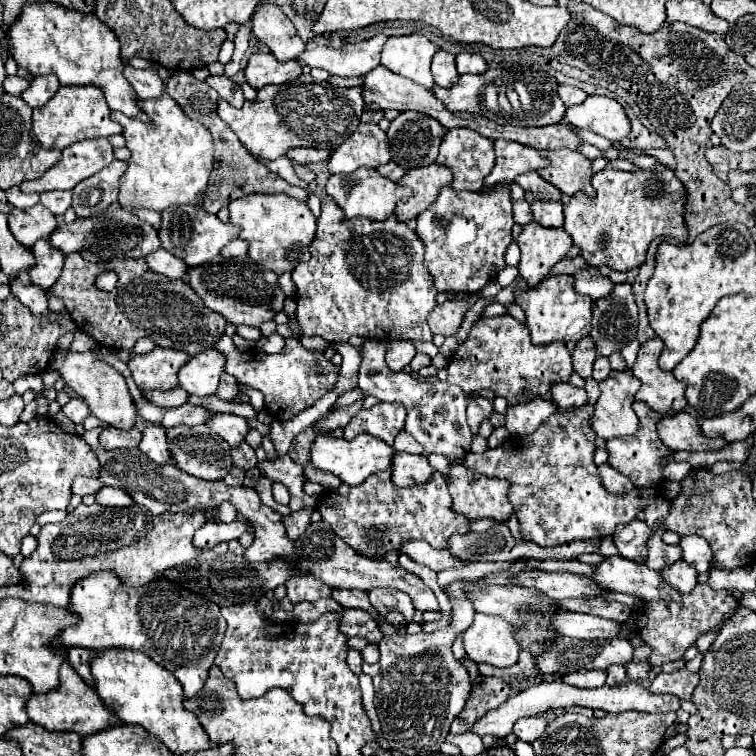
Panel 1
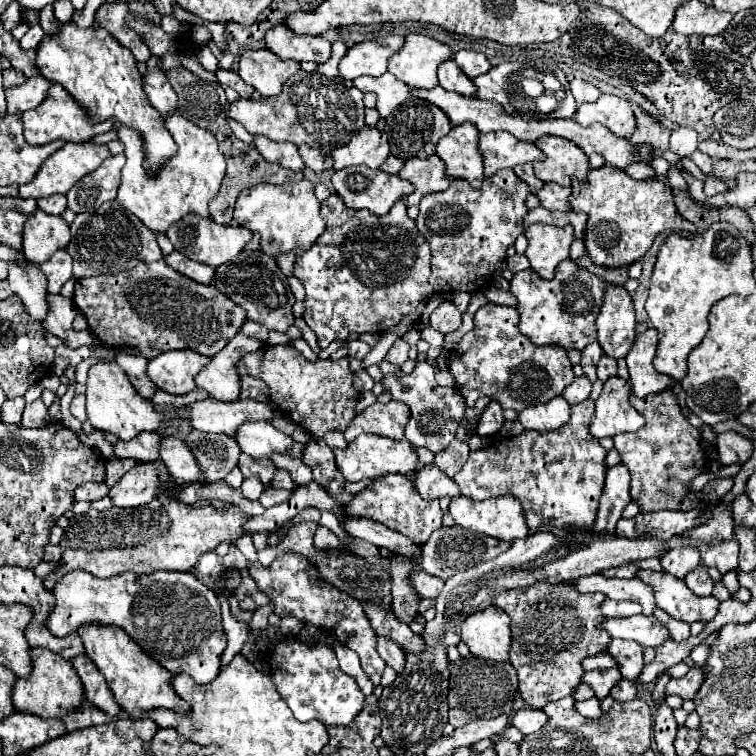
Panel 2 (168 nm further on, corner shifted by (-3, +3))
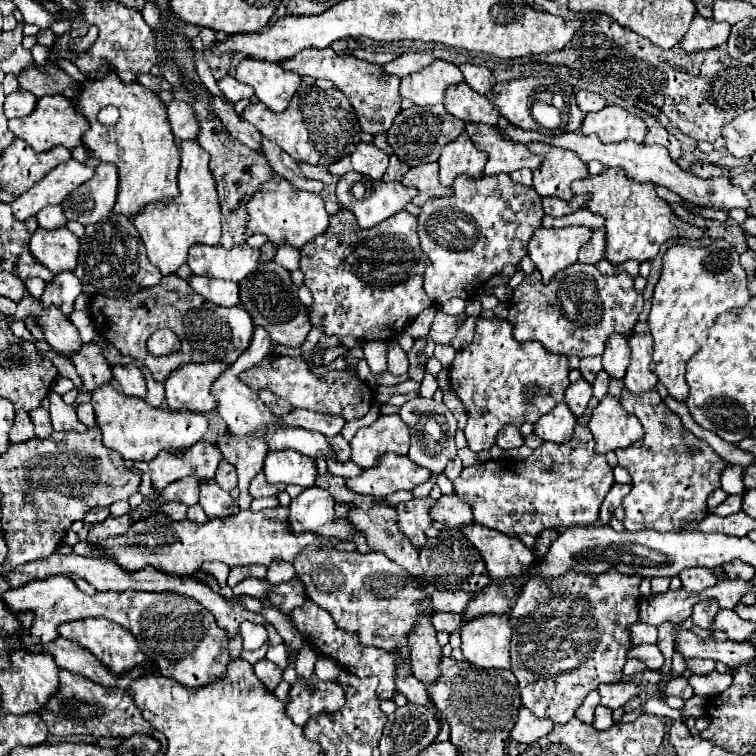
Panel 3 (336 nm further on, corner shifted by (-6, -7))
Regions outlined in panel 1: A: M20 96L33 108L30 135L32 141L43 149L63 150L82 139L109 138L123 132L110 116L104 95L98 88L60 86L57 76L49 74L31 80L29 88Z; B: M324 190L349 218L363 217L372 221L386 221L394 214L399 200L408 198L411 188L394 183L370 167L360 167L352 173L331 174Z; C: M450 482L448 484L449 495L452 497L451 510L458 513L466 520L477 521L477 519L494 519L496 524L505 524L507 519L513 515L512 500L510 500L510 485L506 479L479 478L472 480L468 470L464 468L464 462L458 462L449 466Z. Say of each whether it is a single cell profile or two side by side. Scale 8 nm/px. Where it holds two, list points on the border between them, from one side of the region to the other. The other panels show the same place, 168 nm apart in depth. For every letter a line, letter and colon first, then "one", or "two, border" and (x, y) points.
A: two, border (60, 86), (43, 104), (33, 108)
B: one
C: one

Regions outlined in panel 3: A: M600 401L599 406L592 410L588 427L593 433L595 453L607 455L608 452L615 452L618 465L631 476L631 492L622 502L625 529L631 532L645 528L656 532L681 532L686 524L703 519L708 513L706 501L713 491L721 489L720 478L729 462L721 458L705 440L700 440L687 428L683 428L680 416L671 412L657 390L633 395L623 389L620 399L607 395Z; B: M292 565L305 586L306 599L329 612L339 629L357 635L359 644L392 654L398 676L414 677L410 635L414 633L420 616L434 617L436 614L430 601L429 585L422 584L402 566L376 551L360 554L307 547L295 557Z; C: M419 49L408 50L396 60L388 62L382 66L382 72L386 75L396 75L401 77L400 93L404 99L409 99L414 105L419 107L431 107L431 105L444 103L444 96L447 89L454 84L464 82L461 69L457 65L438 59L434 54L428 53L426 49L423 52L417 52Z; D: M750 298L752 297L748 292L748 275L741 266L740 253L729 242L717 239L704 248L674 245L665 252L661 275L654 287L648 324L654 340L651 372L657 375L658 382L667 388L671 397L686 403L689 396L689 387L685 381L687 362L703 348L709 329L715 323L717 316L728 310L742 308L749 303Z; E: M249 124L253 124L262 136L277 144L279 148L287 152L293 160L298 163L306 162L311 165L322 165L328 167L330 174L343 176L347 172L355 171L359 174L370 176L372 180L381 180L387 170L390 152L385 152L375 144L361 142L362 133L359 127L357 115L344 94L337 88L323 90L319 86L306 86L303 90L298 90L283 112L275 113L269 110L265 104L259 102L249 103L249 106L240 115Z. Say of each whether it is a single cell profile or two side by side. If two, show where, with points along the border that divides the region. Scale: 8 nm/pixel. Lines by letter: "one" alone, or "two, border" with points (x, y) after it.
A: two, border (620, 399), (619, 403), (638, 419), (643, 428), (643, 435), (638, 441), (615, 452)
B: one
C: two, border (438, 59), (418, 71), (406, 75), (402, 79)
D: one
E: two, border (360, 141), (353, 148), (352, 152), (327, 166)

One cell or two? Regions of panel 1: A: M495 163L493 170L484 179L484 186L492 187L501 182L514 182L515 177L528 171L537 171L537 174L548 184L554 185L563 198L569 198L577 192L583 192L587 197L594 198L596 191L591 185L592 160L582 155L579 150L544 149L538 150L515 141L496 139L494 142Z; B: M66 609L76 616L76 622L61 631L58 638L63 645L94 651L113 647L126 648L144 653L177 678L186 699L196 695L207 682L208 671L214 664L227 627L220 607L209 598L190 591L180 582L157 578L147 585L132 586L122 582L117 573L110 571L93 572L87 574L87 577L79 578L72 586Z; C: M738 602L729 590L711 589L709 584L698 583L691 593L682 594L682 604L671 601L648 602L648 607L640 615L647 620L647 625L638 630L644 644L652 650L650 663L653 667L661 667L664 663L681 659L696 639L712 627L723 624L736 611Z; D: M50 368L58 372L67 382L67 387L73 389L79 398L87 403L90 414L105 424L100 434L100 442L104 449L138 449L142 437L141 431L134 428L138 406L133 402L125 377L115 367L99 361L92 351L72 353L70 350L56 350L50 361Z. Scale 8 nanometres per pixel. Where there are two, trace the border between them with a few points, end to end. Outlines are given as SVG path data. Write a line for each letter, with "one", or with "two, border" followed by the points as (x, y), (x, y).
A: two, border (540, 150), (539, 152), (547, 160), (547, 165), (536, 170)
B: one
C: one
D: two, border (105, 427), (110, 425), (121, 431), (133, 428)

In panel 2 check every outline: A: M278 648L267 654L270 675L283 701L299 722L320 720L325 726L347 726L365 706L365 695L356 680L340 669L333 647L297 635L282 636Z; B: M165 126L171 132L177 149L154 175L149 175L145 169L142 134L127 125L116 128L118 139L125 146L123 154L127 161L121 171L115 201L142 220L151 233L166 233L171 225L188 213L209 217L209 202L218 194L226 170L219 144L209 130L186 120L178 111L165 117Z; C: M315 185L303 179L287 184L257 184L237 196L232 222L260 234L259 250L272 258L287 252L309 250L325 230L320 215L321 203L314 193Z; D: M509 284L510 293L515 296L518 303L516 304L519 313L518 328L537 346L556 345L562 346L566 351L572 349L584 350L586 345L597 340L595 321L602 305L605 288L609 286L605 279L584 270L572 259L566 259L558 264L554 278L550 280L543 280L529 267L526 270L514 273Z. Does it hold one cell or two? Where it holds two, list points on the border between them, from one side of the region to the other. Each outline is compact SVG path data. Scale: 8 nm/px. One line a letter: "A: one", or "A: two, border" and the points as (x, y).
A: one
B: one
C: one
D: one

